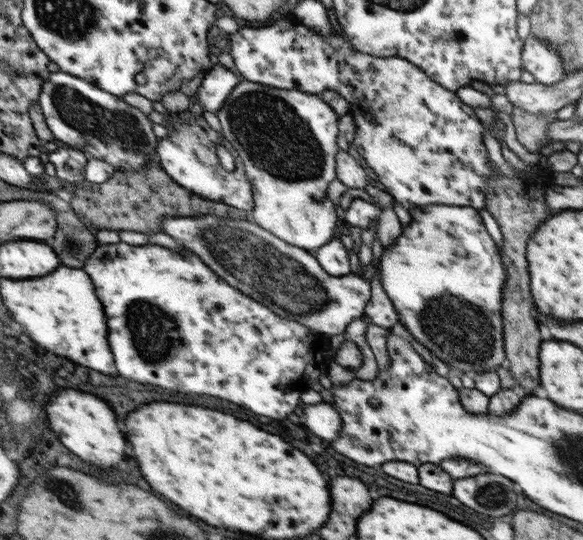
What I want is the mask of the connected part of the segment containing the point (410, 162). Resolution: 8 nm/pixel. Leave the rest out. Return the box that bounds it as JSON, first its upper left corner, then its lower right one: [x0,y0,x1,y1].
[228,16,495,213]

